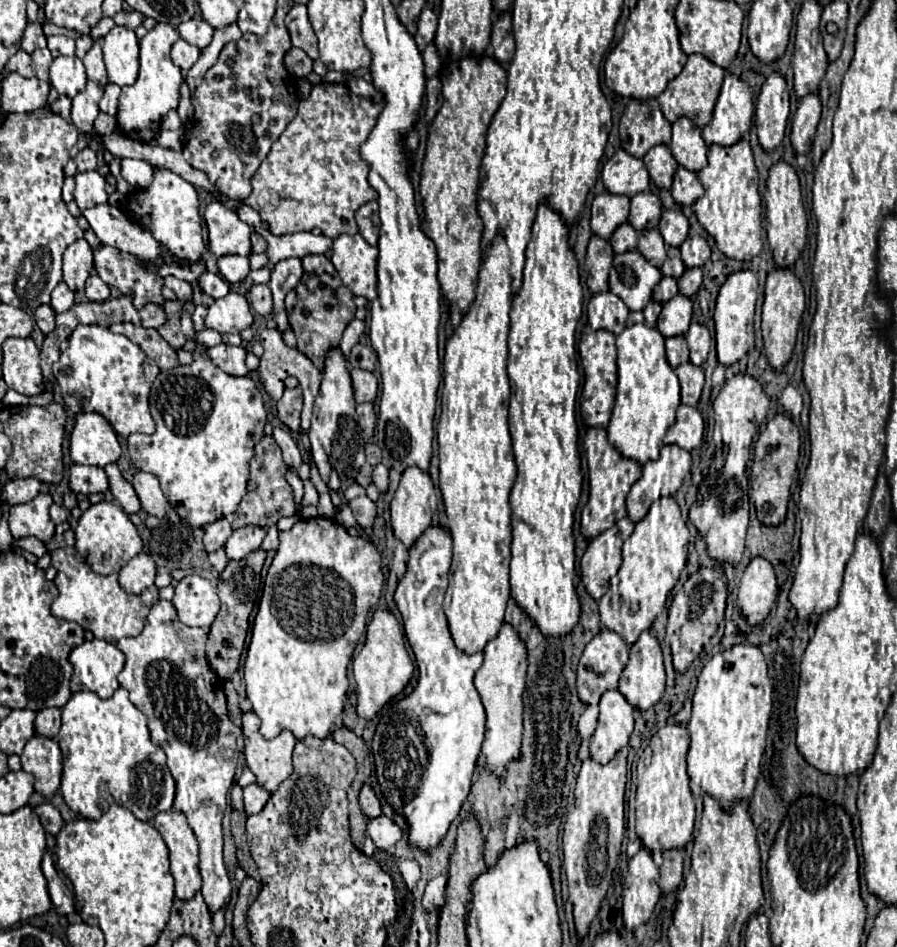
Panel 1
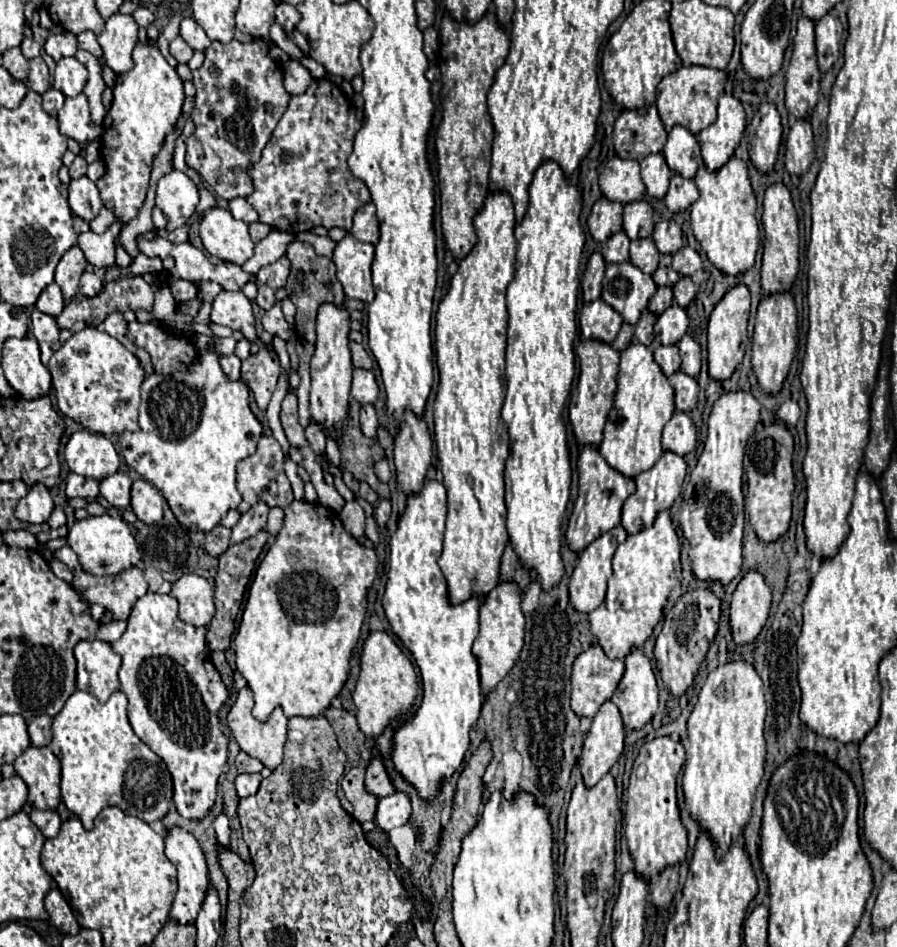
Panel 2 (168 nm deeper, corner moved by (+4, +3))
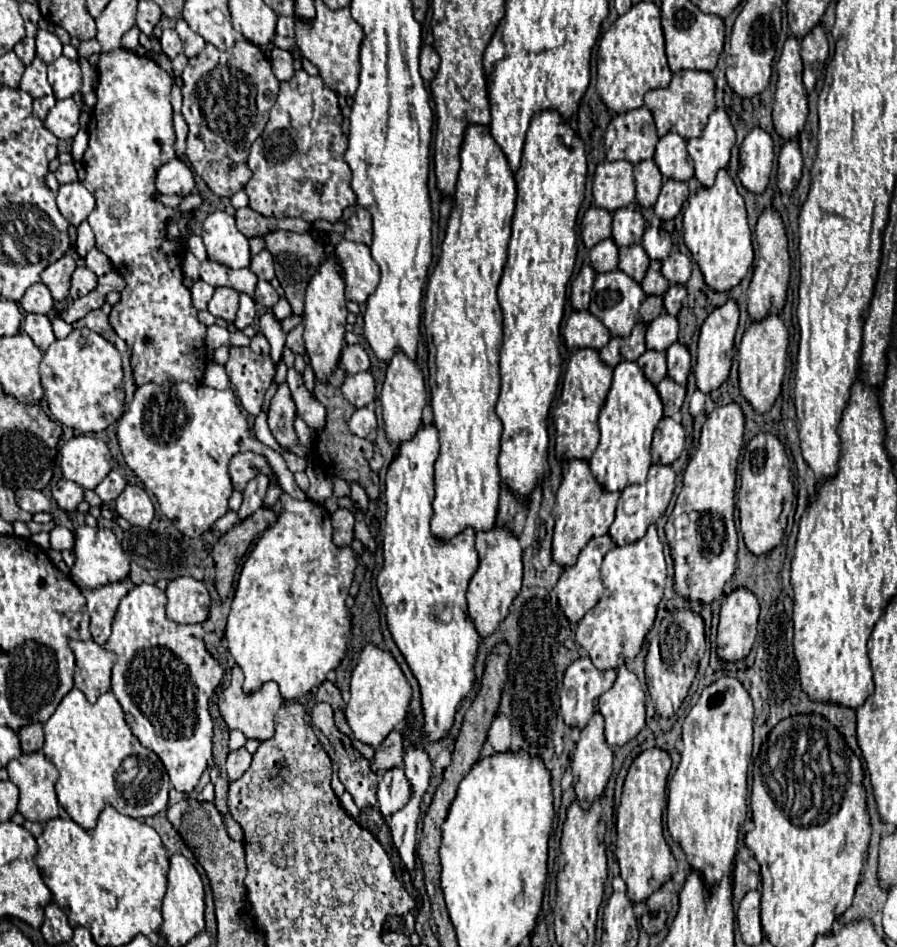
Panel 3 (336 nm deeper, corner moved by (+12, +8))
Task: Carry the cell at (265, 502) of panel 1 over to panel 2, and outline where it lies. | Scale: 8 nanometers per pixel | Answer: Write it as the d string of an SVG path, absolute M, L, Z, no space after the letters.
M266 436L260 438L256 452L238 464L238 478L236 480L240 486L240 494L242 494L242 502L238 506L240 514L248 512L248 508L258 502L266 502L270 508L274 508L274 506L286 508L294 500L290 482L284 472L284 454L280 450L280 444L274 438L266 438Z

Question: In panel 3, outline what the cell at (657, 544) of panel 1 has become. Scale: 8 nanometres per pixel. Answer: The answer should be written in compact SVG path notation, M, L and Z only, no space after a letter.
M656 525L648 527L640 541L628 547L614 547L604 557L602 583L606 587L604 597L578 623L576 641L592 659L594 667L606 671L632 661L640 653L644 637L656 619L656 609L666 583L666 561Z

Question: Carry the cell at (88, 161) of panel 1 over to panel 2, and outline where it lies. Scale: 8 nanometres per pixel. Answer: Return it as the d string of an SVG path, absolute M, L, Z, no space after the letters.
M76 156L76 160L70 166L70 178L80 178L86 174L86 170L88 170L88 162L84 160L84 156Z

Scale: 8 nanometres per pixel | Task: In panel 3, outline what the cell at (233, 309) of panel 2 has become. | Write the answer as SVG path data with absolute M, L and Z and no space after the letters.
M216 287L214 295L208 303L208 311L214 317L234 321L236 311L238 311L238 291L232 289L232 287Z

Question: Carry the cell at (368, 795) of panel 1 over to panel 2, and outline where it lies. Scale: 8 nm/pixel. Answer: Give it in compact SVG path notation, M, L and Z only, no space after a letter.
M374 758L370 762L370 766L366 768L366 782L364 784L366 784L366 790L370 794L374 794L376 798L384 798L384 796L390 796L394 792L380 758Z

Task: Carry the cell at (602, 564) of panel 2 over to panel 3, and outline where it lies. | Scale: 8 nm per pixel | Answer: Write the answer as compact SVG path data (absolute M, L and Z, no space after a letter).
M604 535L604 537L598 537L598 539L592 539L580 553L578 557L578 563L574 567L566 567L556 583L556 593L558 593L558 603L564 611L564 615L568 617L570 623L578 623L602 597L604 593L604 585L602 585L602 579L600 579L600 565L602 565L602 559L604 555L614 547L610 535Z

